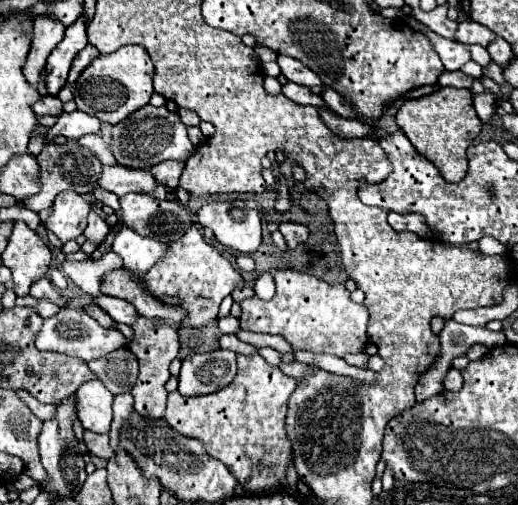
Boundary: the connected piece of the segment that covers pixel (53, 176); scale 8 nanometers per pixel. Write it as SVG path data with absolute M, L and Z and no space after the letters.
M67 141L65 145L47 143L43 147L43 151L37 155L37 163L39 163L41 189L39 189L37 195L31 195L31 197L21 201L23 207L27 207L35 213L39 213L41 209L49 209L53 199L61 191L77 191L81 195L93 191L95 179L99 179L99 171L101 171L101 163L91 155L91 151L87 151L85 147L79 147L75 141Z

